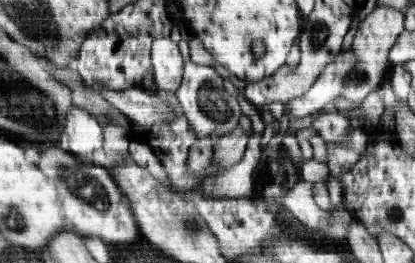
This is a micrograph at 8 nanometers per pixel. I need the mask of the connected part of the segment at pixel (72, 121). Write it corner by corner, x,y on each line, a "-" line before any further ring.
72,105
66,115
65,132
68,134
68,147
76,159
82,159
84,163
94,163
94,153
104,147
104,132
97,119

